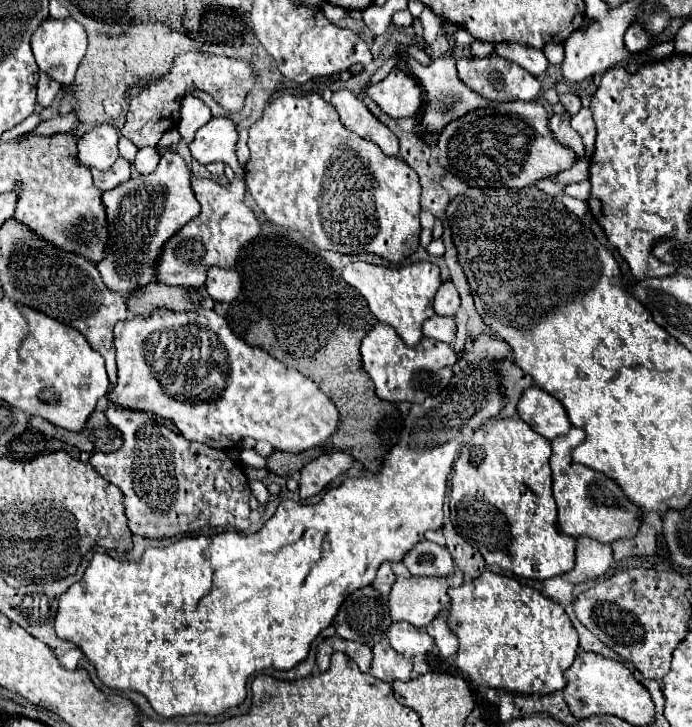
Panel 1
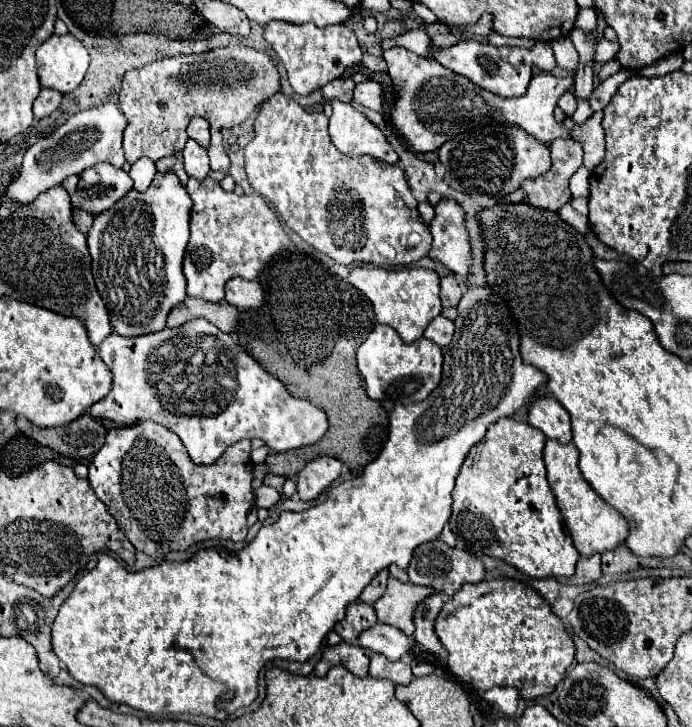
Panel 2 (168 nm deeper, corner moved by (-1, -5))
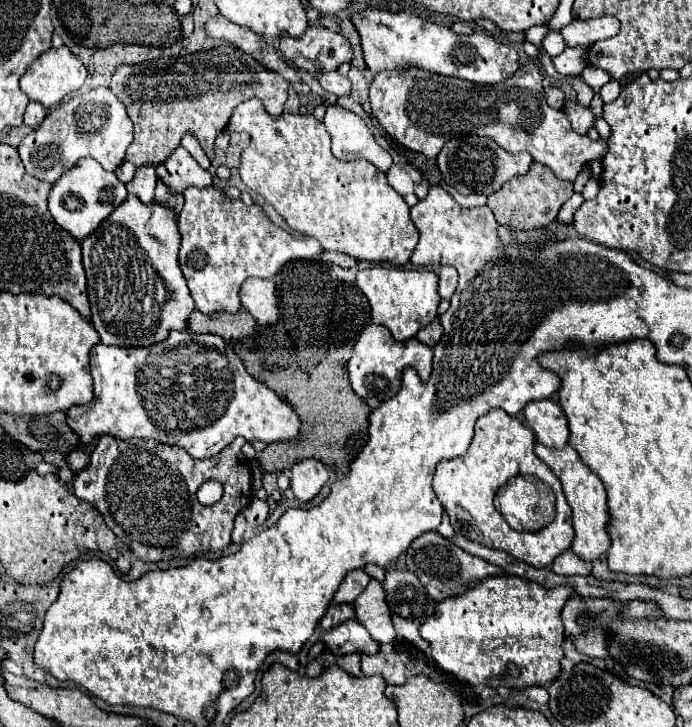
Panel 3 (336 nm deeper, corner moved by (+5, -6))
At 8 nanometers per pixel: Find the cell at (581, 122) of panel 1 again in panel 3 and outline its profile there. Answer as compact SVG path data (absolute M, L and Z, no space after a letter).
M611 80L607 82L601 90L599 90L599 96L601 100L607 104L607 102L613 102L617 96L619 96L619 90L621 90L621 84L617 80Z

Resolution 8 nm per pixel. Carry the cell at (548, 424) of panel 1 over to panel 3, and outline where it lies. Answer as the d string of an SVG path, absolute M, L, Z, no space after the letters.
M553 400L529 402L523 410L529 428L535 432L537 440L549 448L563 448L569 438L567 418L561 406Z

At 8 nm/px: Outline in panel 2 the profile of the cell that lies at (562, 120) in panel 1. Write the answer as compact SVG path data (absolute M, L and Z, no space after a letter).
M557 139L551 149L551 169L535 179L525 179L521 191L525 193L521 203L527 203L545 211L559 211L571 199L569 177L583 163L581 143L571 139Z

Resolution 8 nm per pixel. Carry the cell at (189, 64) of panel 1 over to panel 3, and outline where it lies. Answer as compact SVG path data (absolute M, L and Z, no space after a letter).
M223 44L207 52L195 52L177 58L159 58L133 66L119 66L111 80L111 92L125 104L131 122L135 124L135 138L127 148L125 160L135 166L161 164L181 143L185 132L195 134L201 148L215 160L215 138L227 126L237 104L259 98L271 116L283 112L289 82L269 68L263 68L247 52Z

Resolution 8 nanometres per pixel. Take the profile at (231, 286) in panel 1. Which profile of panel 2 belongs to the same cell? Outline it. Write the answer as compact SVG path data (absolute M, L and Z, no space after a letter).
M237 277L227 283L225 301L239 309L257 309L265 301L265 291L259 281L245 281Z

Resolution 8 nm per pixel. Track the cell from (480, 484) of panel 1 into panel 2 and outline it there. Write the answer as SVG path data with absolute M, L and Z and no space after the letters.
M503 417L493 423L487 435L469 451L467 459L463 461L455 489L451 493L453 505L449 527L457 537L465 541L471 551L503 559L535 579L543 579L549 575L571 577L575 573L579 553L573 547L571 535L565 533L563 515L547 481L547 471L543 463L545 439L547 437L539 429L513 417Z

